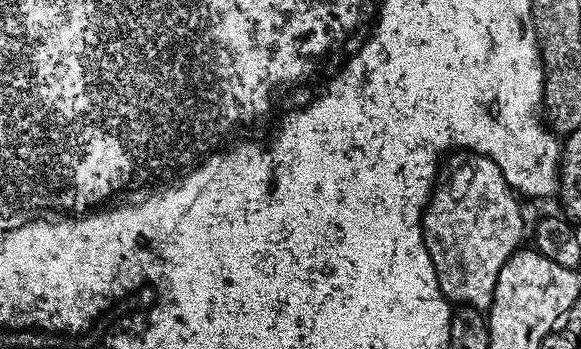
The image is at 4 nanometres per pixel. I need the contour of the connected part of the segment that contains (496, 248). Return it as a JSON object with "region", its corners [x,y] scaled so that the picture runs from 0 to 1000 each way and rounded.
{"region":[[[826,447],[818,458],[819,476],[806,476],[793,493],[787,533],[764,533],[759,544],[756,536],[742,559],[726,616],[730,696],[757,834],[785,871],[811,868],[812,785],[824,774],[842,774],[847,791],[859,785],[902,676],[895,579],[881,562],[883,536],[874,530],[861,473],[849,453]]]}

